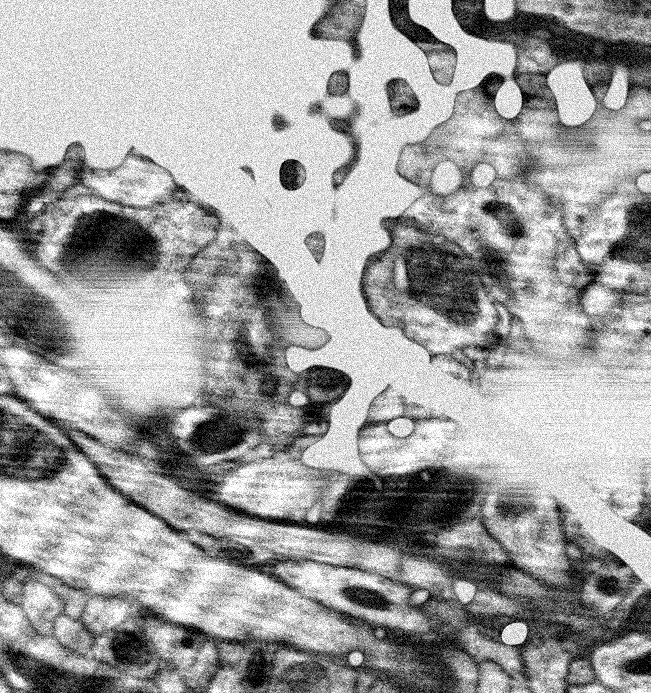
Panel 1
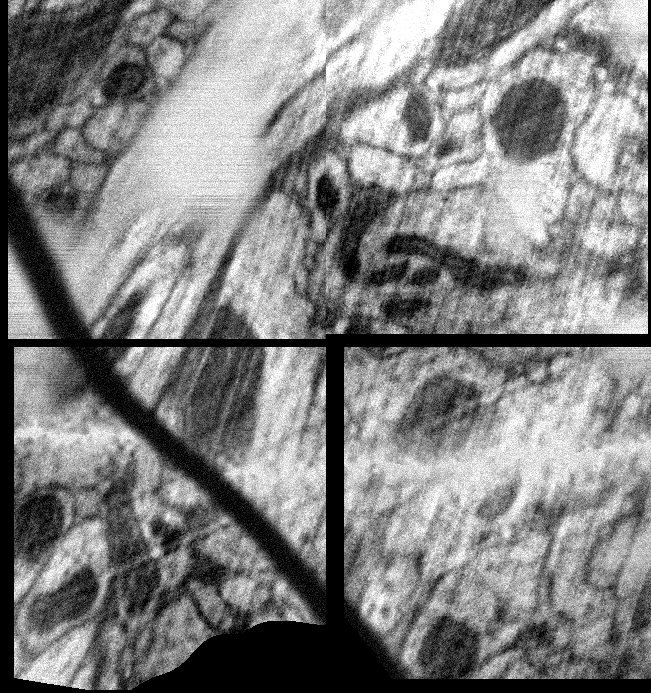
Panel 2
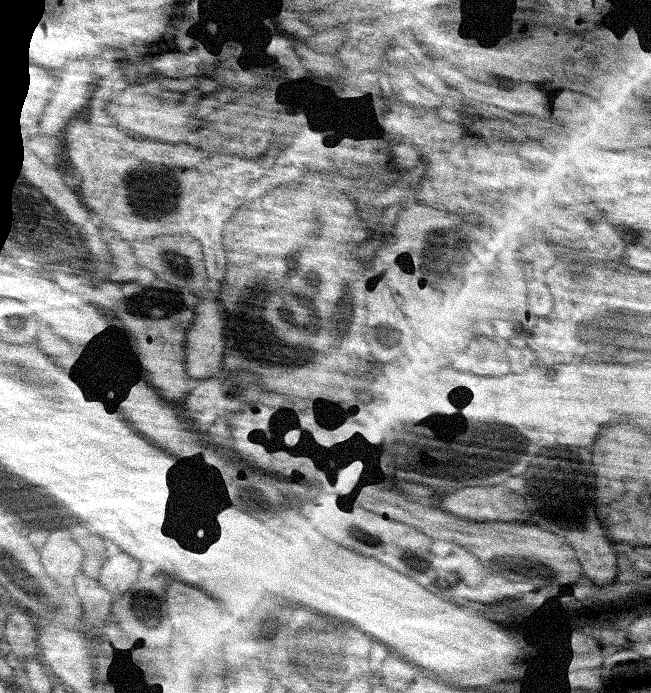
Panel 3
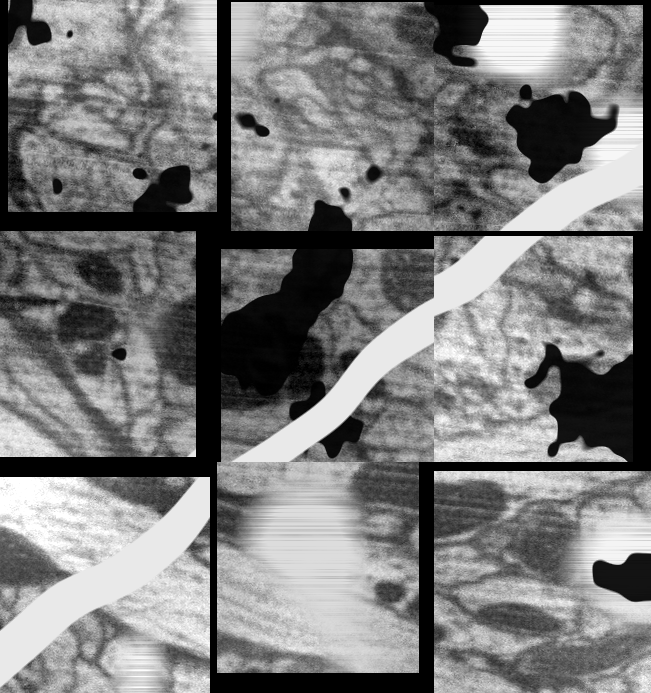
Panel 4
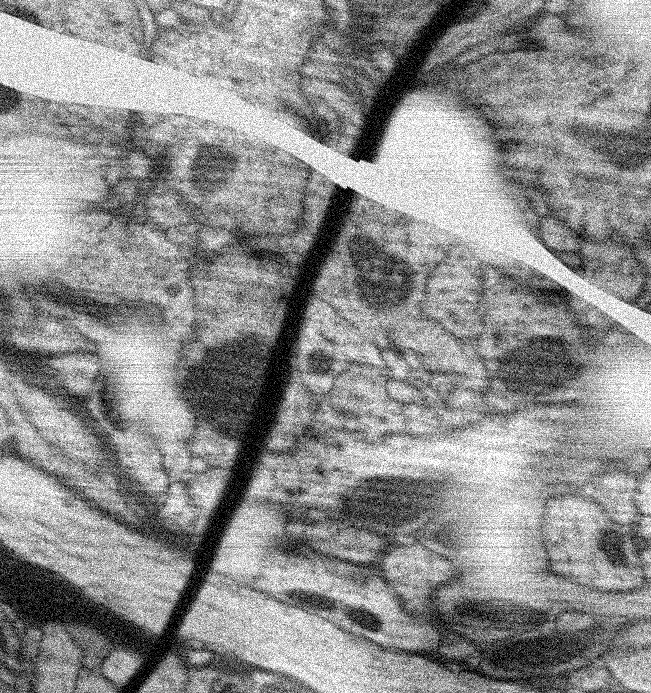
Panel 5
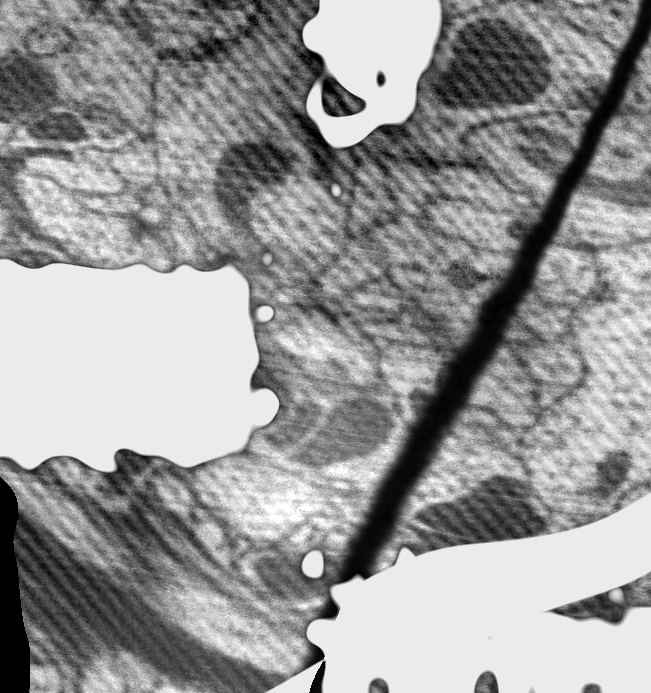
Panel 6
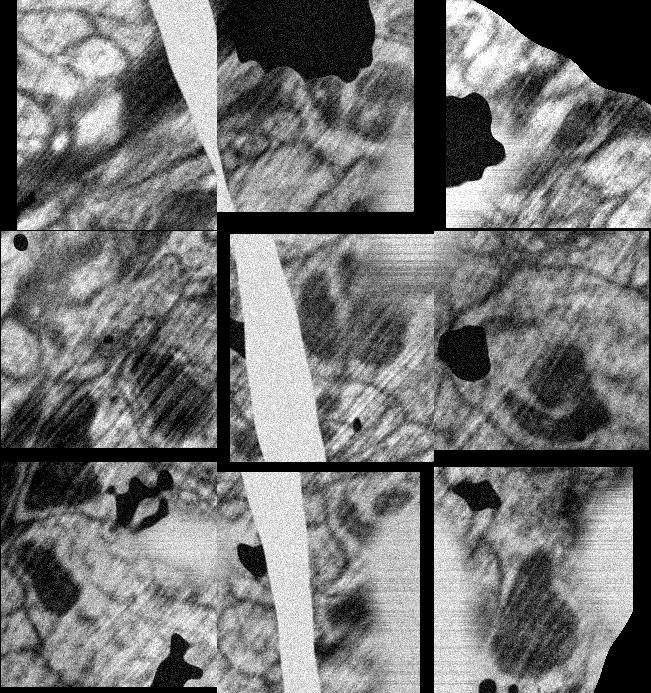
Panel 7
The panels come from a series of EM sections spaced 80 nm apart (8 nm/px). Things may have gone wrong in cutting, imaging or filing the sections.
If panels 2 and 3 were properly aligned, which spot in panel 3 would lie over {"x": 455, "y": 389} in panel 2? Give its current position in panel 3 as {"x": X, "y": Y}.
{"x": 432, "y": 257}

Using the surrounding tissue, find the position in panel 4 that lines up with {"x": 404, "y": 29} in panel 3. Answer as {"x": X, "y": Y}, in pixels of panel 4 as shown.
{"x": 360, "y": 44}

